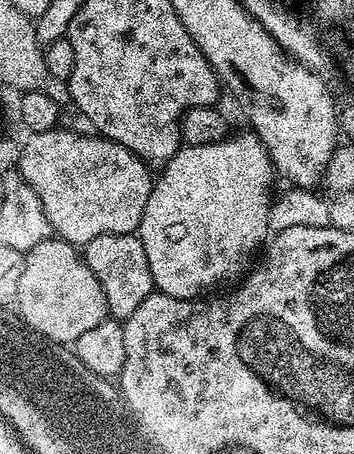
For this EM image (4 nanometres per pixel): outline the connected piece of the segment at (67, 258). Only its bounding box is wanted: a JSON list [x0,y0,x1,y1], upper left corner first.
[16,237,108,345]

